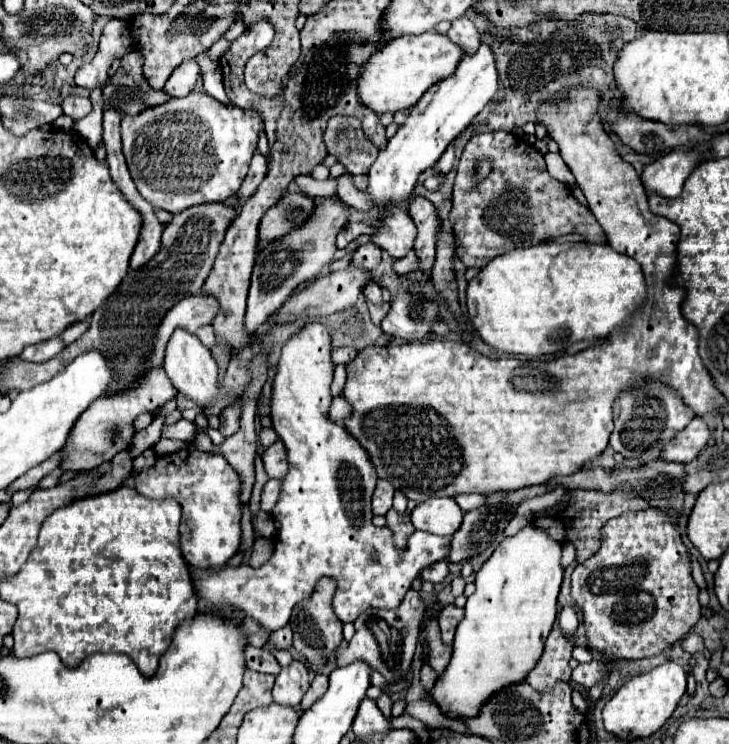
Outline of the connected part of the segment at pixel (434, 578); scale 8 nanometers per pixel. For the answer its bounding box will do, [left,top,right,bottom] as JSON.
[420,560,448,584]

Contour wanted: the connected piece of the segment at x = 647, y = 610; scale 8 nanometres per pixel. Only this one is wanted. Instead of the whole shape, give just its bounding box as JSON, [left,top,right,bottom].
[572,508,702,658]

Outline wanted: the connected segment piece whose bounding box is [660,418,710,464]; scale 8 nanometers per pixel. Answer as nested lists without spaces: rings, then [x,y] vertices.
[[[694,418],[680,434],[676,434],[666,446],[662,448],[662,458],[666,462],[690,462],[694,460],[700,450],[708,444],[710,430],[702,418]]]

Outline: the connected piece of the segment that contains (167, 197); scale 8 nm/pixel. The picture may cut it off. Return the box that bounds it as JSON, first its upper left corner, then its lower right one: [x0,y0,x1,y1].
[120,90,264,214]

